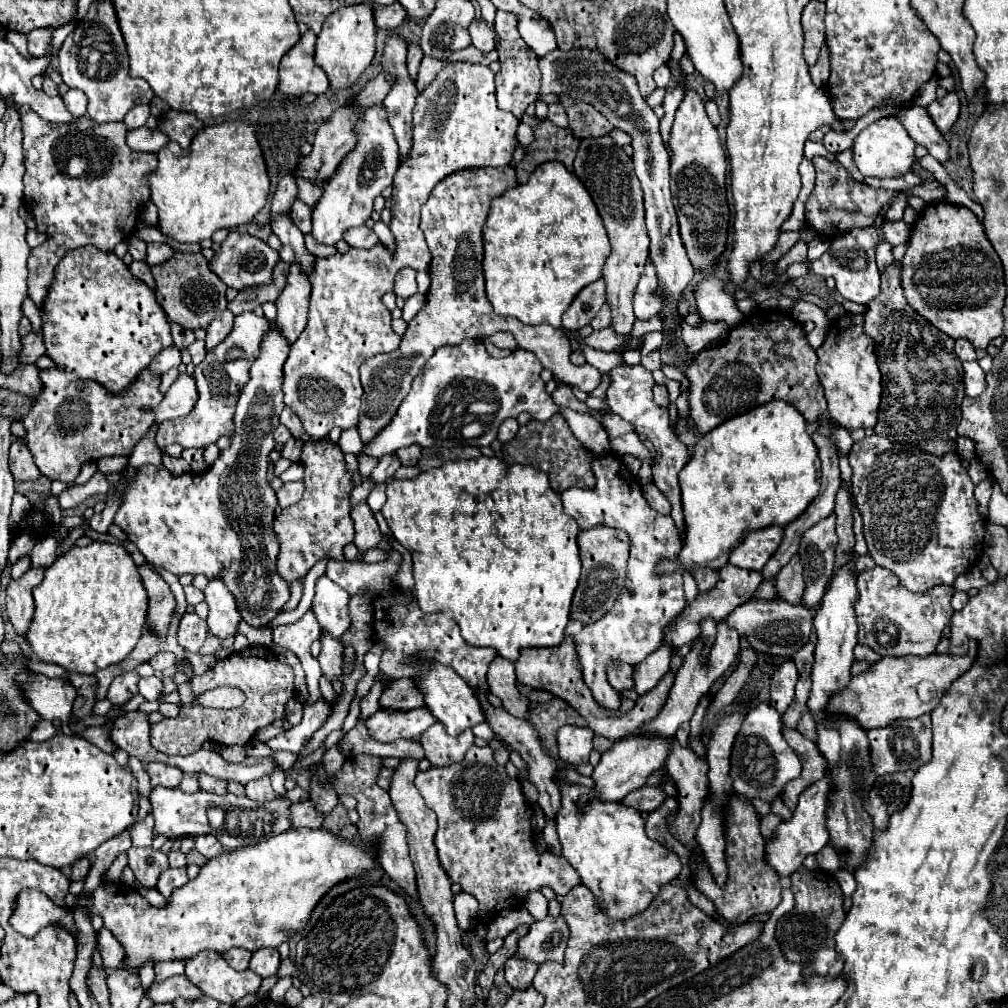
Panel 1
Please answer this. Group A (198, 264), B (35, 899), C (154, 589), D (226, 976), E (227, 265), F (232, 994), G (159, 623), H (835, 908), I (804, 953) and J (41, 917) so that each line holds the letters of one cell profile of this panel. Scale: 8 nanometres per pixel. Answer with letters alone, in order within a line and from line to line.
A
B J
C G
D F
E
H I

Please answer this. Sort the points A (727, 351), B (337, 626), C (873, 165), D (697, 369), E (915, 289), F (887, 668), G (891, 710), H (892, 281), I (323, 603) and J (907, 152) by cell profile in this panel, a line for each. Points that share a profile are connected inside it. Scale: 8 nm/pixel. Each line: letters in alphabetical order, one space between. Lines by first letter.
A D
B I
C J
E
F G
H

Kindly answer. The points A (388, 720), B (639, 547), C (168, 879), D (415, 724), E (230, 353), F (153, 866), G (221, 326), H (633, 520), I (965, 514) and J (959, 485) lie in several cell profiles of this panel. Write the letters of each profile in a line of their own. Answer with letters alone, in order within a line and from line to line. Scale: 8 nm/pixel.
A D
B H
C
E
F
G
I J

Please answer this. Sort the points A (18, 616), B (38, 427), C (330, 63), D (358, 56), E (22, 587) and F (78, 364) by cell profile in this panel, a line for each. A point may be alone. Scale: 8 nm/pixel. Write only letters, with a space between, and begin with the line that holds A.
A E
B
C D
F

